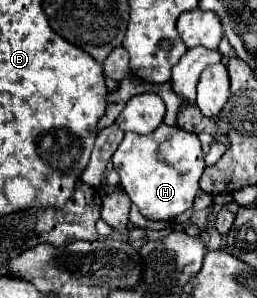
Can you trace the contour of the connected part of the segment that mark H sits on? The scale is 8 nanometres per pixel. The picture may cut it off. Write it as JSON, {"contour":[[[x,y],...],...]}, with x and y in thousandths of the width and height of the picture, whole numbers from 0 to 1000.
{"contour":[[[646,416],[560,456],[490,443],[475,483],[436,523],[436,544],[444,564],[459,564],[475,631],[576,738],[669,738],[747,698],[778,638],[770,604],[802,557],[770,456]]]}

